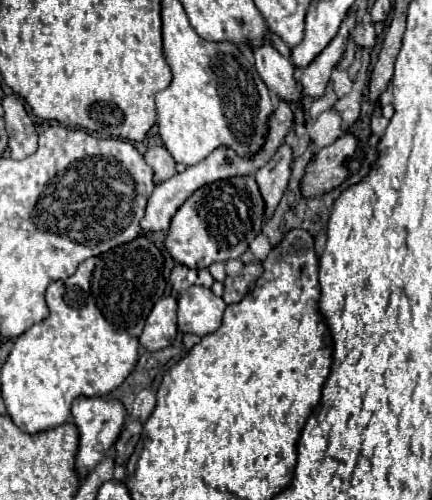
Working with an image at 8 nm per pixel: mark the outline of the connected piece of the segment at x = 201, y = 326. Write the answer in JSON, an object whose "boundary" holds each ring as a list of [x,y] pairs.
{"boundary":[[[192,285],[178,299],[178,329],[182,333],[196,333],[200,337],[216,331],[222,321],[226,303],[210,289]]]}

